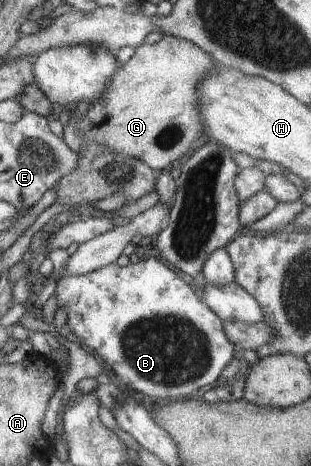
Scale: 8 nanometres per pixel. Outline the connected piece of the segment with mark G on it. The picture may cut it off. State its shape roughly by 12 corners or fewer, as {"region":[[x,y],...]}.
{"region":[[142,43],[63,139],[165,169],[207,140],[197,87],[217,61]]}

